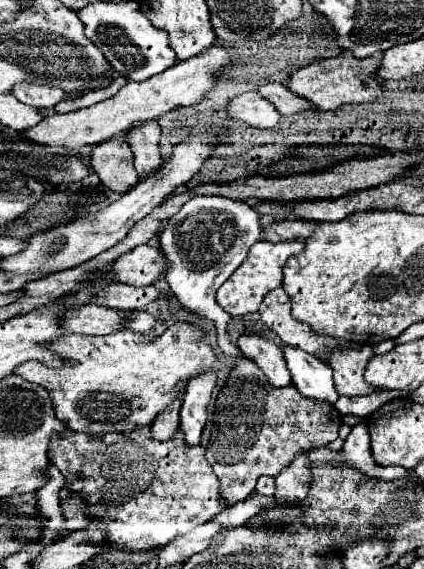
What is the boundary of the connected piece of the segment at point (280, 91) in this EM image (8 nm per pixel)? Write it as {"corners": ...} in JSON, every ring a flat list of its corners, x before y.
{"corners":[[265,83,263,87,257,89,261,93,263,99,267,99,281,115,291,115,291,113,299,113,305,109,311,109,313,105,309,105,309,101,303,101,303,97,295,97,295,93,291,93,285,85,281,83]]}

